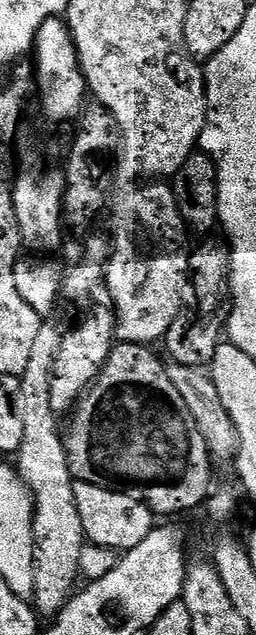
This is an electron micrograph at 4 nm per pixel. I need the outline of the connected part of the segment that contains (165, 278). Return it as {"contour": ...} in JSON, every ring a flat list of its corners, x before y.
{"contour":[[144,183,139,187,129,188,125,193,128,194,126,194,125,197,117,203,117,205,115,202,115,204,113,204,110,209,110,214,112,213,112,229,114,232,116,232,116,250,113,251,112,258,110,258,109,261,107,258,106,261,106,289,108,285,108,293,110,296,112,296,110,305,116,315,116,341,120,343,129,341,135,345,146,345,152,347,157,344,155,341,163,342,165,338,167,338,170,327,174,323,174,319,180,310,184,282,188,279,188,254,190,252,190,244,188,245,188,235,190,235,190,229,187,225,184,224,183,217,179,213,175,191,171,184]]}

